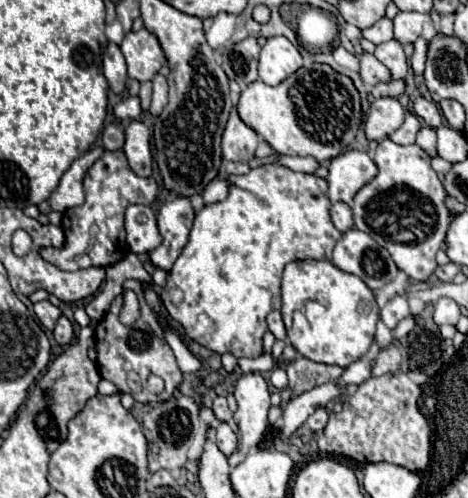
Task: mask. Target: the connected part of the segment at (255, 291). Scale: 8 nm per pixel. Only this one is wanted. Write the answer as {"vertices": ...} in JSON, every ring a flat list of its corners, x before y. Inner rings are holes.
{"vertices":[[269,163,269,165,263,165,263,167,251,169,247,175,229,175,229,181,231,181,231,191,229,191,229,197,225,201,205,205,201,211,195,213,189,243,183,247,183,251,181,251,179,259,175,261,173,269,167,273,167,285,161,291,161,301,163,301,169,317,183,327,187,339,191,339,191,341,195,341,195,343,199,343,199,345,203,345,209,351,215,351,219,355,231,353,233,357,255,359,263,353,263,333,267,331,265,317,267,317,269,311,281,307,281,275,283,275,285,265,291,263,291,261,301,261,301,259,327,259,329,261,331,251,337,243,337,237,341,237,341,233,333,227,333,223,329,219,331,201,327,199,327,193,325,193,327,191,325,179,319,179,319,177,307,175,307,173,295,173,287,167,277,167,277,165]]}

